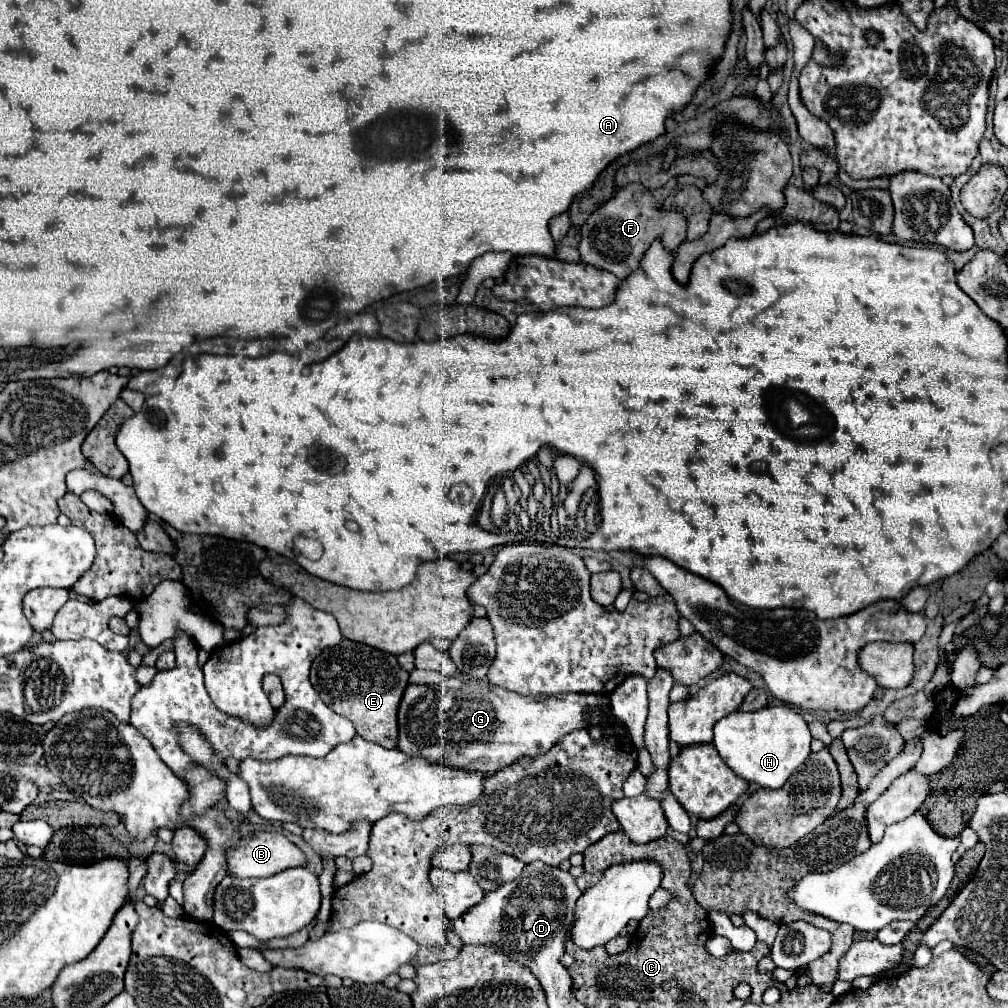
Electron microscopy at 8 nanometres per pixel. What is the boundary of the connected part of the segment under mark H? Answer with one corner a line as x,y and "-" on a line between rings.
785,705
763,707
755,713
731,713
719,723
715,723
713,731
713,745
719,751
721,759
735,771
735,775
747,779
749,783
757,783
759,787
783,787
789,775
811,753
811,733
805,719

